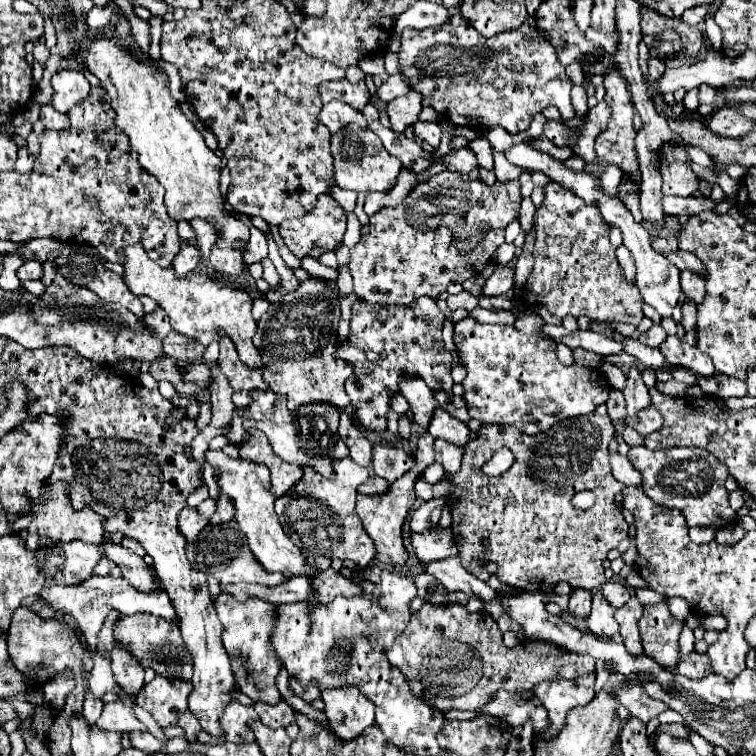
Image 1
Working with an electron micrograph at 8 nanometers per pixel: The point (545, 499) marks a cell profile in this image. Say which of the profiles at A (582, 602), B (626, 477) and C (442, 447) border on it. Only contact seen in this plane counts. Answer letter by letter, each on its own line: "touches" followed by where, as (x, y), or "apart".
A: touches (583, 587)
B: touches (611, 470)
C: touches (460, 462)

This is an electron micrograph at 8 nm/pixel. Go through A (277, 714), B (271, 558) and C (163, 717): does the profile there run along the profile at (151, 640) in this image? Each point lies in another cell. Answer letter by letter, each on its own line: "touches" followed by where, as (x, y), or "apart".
A: apart
B: apart
C: touches (173, 677)

